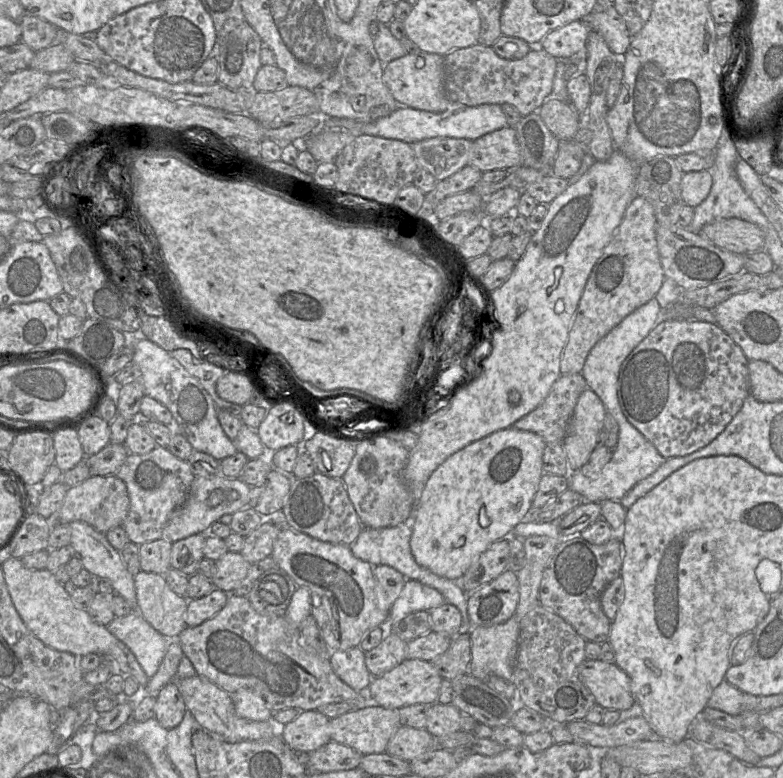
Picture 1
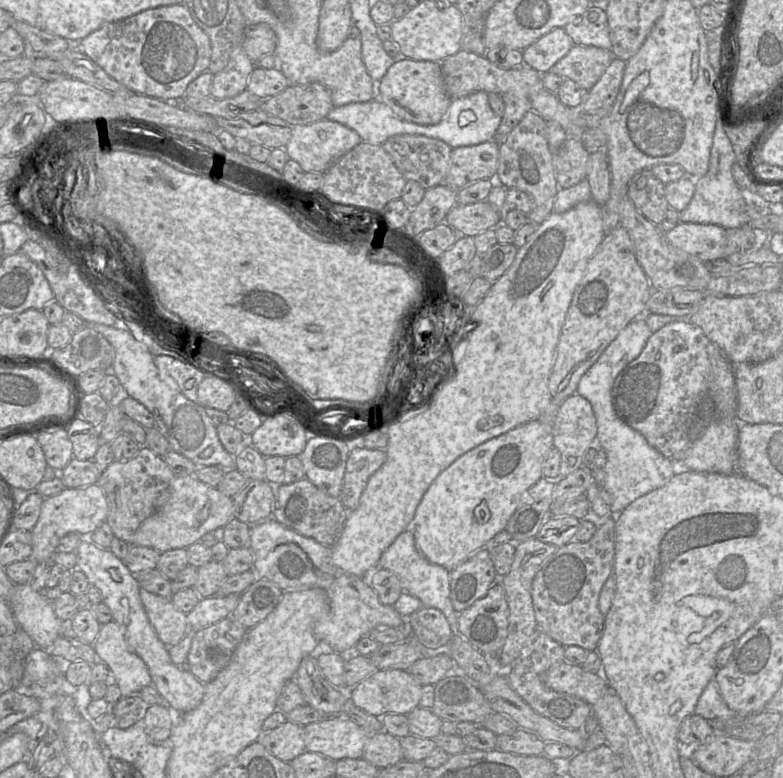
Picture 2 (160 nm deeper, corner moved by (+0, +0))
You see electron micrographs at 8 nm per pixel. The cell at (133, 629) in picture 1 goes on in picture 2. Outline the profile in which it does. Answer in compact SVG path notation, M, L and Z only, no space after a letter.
M111 621L102 624L97 638L91 645L98 656L99 662L104 663L111 671L116 685L121 691L122 698L139 695L143 688L152 685L152 678L147 665L139 656L128 650L123 627L118 623Z

